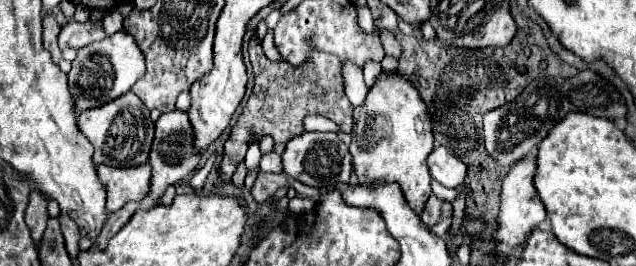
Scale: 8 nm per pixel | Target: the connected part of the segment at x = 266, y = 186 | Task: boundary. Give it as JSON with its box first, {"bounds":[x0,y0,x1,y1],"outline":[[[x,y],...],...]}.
{"bounds":[252,172,290,204],"outline":[[[260,172],[254,186],[252,186],[252,196],[258,204],[264,204],[278,188],[288,188],[288,186],[290,186],[290,182],[284,172],[280,172],[280,174]]]}

